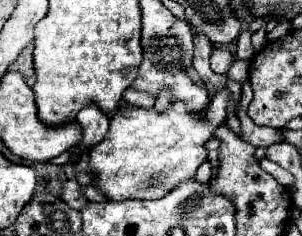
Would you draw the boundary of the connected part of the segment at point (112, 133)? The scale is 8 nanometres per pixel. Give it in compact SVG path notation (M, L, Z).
M221 88L211 98L205 114L201 114L201 116L189 114L183 104L171 104L163 114L155 112L153 108L151 110L119 108L111 116L111 126L109 126L107 136L95 148L89 150L89 168L91 168L91 176L95 180L91 186L97 188L99 192L103 192L107 198L119 198L119 200L133 200L133 198L157 200L157 198L163 198L181 180L193 178L197 168L203 164L203 160L207 160L205 142L211 140L215 128L225 122L227 102L229 102L229 90Z

